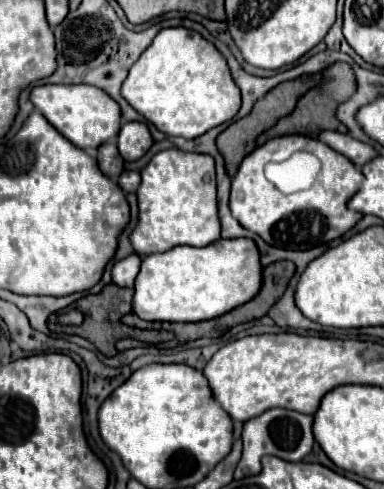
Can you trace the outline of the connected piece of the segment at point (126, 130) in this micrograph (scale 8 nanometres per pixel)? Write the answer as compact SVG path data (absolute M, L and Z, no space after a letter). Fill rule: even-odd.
M130 121L120 127L118 133L118 151L124 161L136 161L140 159L152 145L150 131L144 123Z

